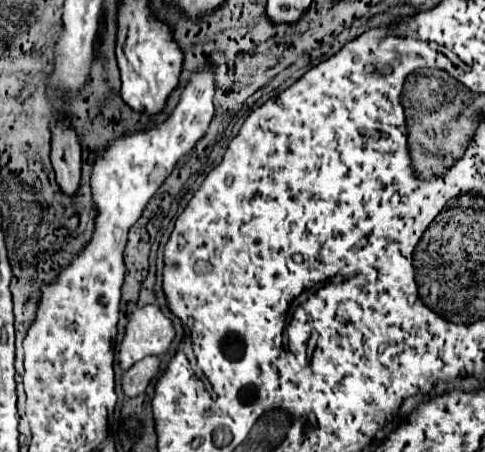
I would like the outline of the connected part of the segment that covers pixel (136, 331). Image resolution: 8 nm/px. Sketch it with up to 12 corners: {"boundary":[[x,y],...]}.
{"boundary":[[159,305],[135,309],[119,347],[127,371],[163,355],[175,325]]}

